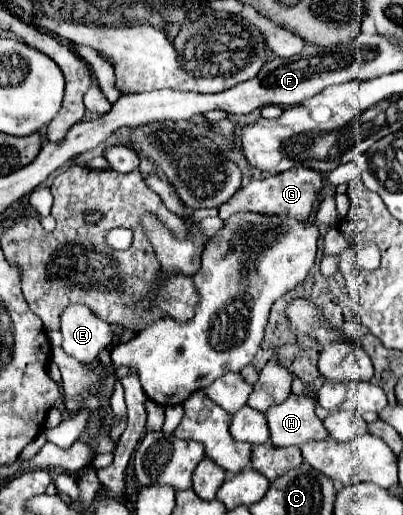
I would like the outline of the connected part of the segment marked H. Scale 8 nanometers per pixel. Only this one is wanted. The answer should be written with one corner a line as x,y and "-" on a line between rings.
294,393
284,403
270,407
266,419
274,447
300,447
306,441
322,441
330,437
314,409
312,397

